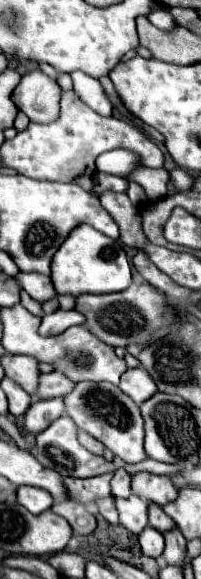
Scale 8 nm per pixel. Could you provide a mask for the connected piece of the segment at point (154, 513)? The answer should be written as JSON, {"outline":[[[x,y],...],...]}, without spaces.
{"outline":[[[150,504],[150,510],[148,510],[148,516],[150,516],[150,526],[154,528],[154,530],[158,530],[158,532],[168,532],[168,530],[172,530],[176,524],[174,524],[174,520],[172,518],[168,518],[164,512],[162,512],[162,508],[156,508],[156,504]]]}

